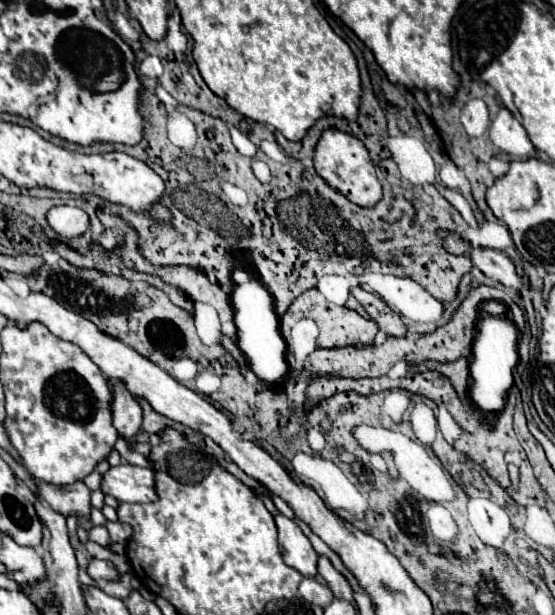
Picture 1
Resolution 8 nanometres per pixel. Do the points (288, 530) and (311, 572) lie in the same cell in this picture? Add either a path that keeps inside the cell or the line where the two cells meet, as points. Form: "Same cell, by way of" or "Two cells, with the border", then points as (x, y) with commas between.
Same cell, by way of (303, 565)

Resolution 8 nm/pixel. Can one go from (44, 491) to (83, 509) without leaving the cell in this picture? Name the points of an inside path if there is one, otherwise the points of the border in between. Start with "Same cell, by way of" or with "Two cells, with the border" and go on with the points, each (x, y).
Same cell, by way of (78, 507)

